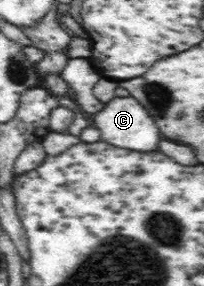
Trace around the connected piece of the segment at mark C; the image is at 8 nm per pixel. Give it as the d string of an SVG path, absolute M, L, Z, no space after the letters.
M115 95L101 110L91 114L91 118L95 122L95 127L100 130L100 138L121 149L131 148L147 152L155 150L157 142L161 140L159 126L155 124L155 120L151 120L151 114L147 114L147 109L143 110L143 104L130 95Z

